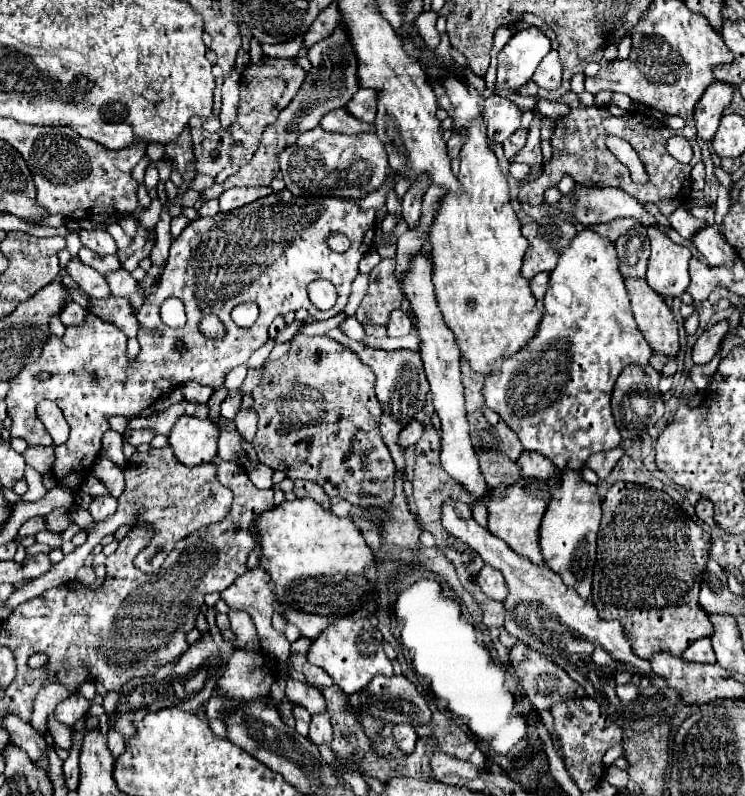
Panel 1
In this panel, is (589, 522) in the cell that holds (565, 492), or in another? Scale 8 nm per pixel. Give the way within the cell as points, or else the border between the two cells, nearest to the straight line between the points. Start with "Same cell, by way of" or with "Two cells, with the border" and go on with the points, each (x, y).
Same cell, by way of (576, 507)

